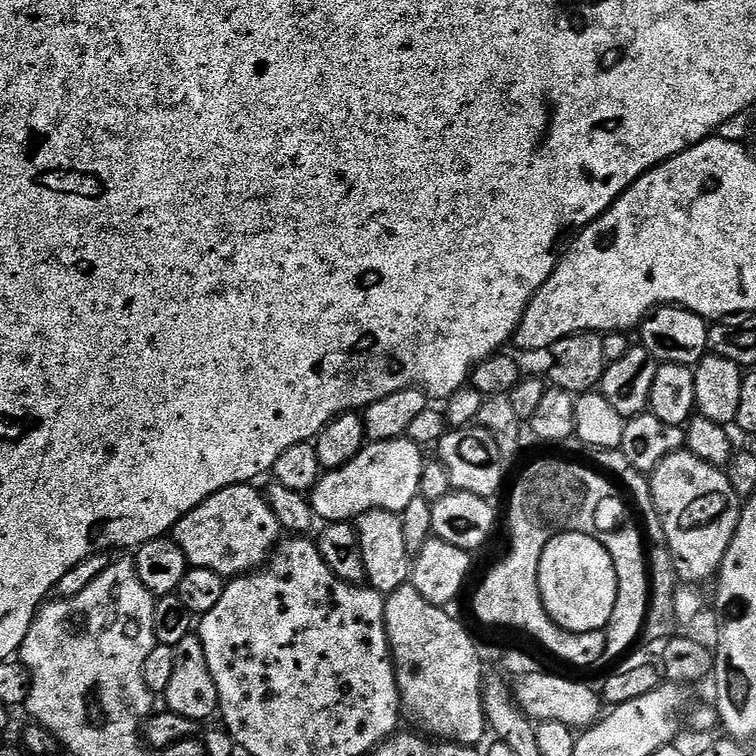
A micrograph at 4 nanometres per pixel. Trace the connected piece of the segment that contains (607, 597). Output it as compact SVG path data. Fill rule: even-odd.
M577 532L558 534L542 550L538 586L550 618L571 632L605 631L610 614L614 614L614 602L618 602L618 578L606 546Z

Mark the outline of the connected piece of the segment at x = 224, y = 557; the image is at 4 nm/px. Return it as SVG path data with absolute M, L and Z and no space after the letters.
M235 484L206 498L172 528L171 539L186 554L194 568L214 570L225 578L251 574L264 567L282 539L282 529L274 510L270 510L265 493L252 484Z

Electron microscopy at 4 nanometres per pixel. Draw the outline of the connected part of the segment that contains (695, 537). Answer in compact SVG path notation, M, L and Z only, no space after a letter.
M681 450L658 462L650 474L650 483L656 513L664 527L664 544L676 559L677 577L692 586L703 585L703 580L711 581L719 573L740 521L742 498L734 494L727 471Z

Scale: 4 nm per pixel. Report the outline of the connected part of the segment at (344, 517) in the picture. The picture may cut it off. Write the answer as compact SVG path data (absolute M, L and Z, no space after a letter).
M407 438L365 443L364 449L350 458L350 462L321 475L310 493L313 513L330 524L355 521L371 508L401 514L420 494L422 470L426 463L426 456L420 452L423 452L421 445Z

